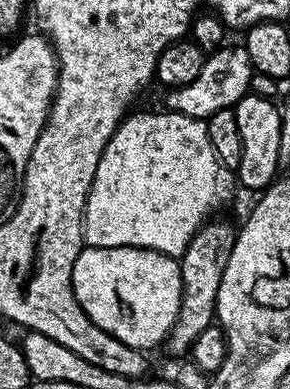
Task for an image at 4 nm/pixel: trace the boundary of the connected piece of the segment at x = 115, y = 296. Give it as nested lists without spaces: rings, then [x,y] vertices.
[[[84,247],[80,255],[76,255],[76,263],[72,267],[72,287],[80,307],[92,319],[96,327],[100,327],[108,335],[120,339],[120,343],[130,345],[134,349],[150,351],[153,345],[167,340],[174,320],[182,306],[182,276],[178,270],[178,261],[157,253],[151,249],[136,247]]]

